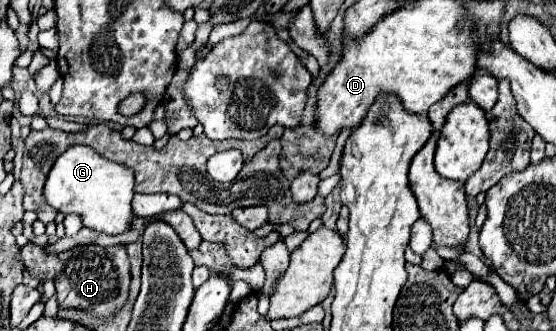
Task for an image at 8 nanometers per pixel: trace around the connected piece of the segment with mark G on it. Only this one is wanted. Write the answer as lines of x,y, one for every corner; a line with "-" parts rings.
75,145
69,147
57,161
51,173
47,175
45,183
45,199
47,203
63,213
63,215
79,215
83,225
105,233
105,235
121,235
131,229
133,223
133,209
131,201
135,195
135,175
129,167
103,159
95,155
91,147

